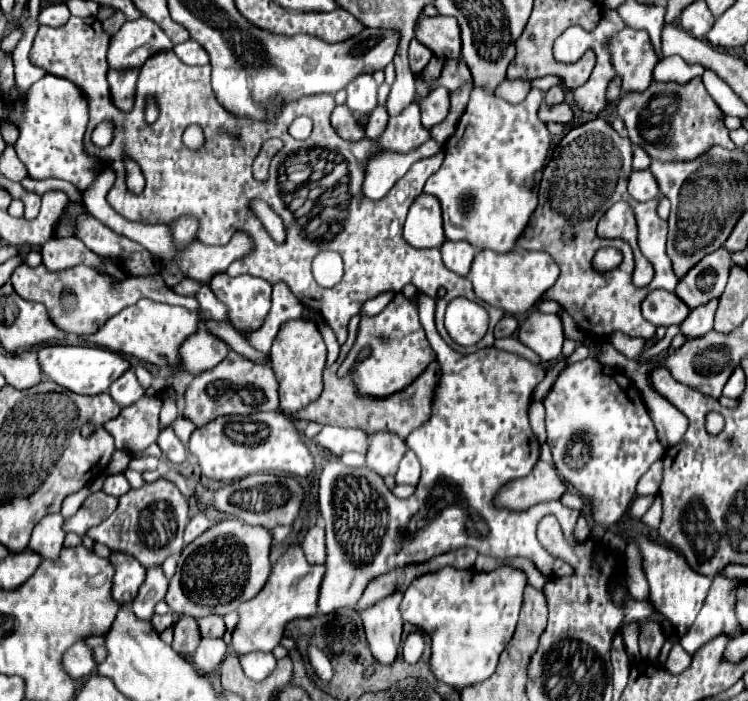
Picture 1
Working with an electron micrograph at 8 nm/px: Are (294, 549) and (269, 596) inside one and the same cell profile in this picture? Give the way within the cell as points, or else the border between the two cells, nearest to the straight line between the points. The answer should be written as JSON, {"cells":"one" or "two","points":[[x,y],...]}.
{"cells":"one","points":[[283,573]]}

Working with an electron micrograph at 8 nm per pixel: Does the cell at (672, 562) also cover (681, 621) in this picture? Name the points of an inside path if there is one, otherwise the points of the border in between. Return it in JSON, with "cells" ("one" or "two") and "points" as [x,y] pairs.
{"cells":"one","points":[[677,592]]}

